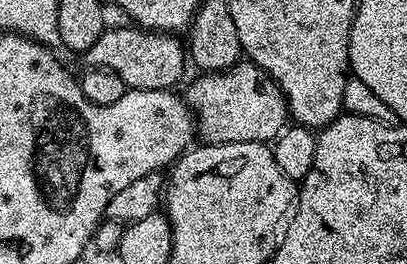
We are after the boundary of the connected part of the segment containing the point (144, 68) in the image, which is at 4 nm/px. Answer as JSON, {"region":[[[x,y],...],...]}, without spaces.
{"region":[[[106,27],[105,33],[83,53],[83,60],[90,68],[106,68],[123,78],[126,89],[173,90],[187,68],[187,48],[180,35],[172,32],[151,32],[148,28]]]}

